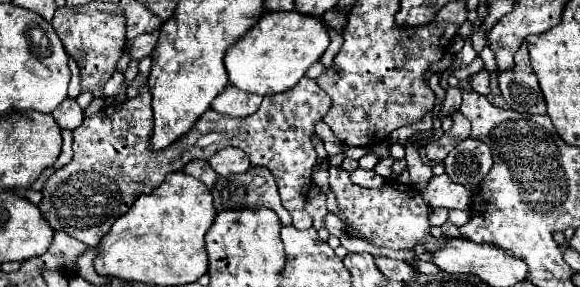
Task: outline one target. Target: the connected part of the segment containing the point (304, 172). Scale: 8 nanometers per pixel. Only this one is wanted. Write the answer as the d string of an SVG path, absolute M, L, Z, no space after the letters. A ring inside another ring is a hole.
M305 77L297 87L263 99L257 113L245 119L217 115L209 109L179 141L161 151L149 151L147 141L153 131L153 113L151 95L145 87L139 97L123 101L121 107L109 105L83 119L73 131L75 157L45 181L41 189L43 199L37 207L53 231L65 231L81 243L97 247L101 237L111 229L111 223L121 217L139 195L157 189L167 173L181 171L193 159L207 161L219 149L237 147L249 155L253 167L267 167L273 173L281 203L293 217L293 227L301 231L309 229L313 219L305 211L305 201L311 187L311 167L317 159L311 133L315 121L329 109L331 97L325 95L315 79Z

